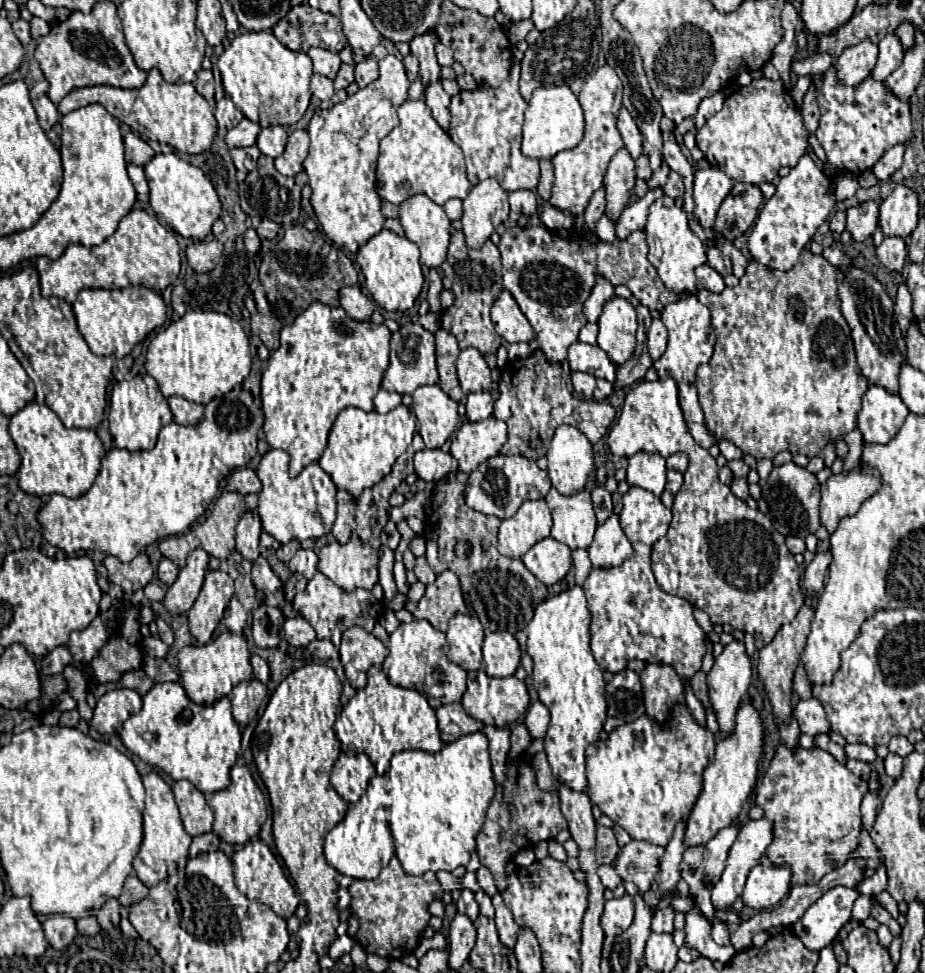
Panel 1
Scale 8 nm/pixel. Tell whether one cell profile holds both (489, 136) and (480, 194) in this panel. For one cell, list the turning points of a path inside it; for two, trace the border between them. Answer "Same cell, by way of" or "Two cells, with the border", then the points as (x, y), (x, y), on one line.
Two cells, with the border (472, 185), (478, 184), (479, 182), (482, 182), (486, 179), (495, 179), (498, 180), (498, 183), (501, 184), (501, 186), (508, 193)

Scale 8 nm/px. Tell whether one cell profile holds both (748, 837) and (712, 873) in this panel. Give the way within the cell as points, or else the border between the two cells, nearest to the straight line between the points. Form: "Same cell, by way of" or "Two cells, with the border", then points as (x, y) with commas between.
Two cells, with the border (711, 885), (721, 879), (729, 850), (737, 839), (742, 827)

